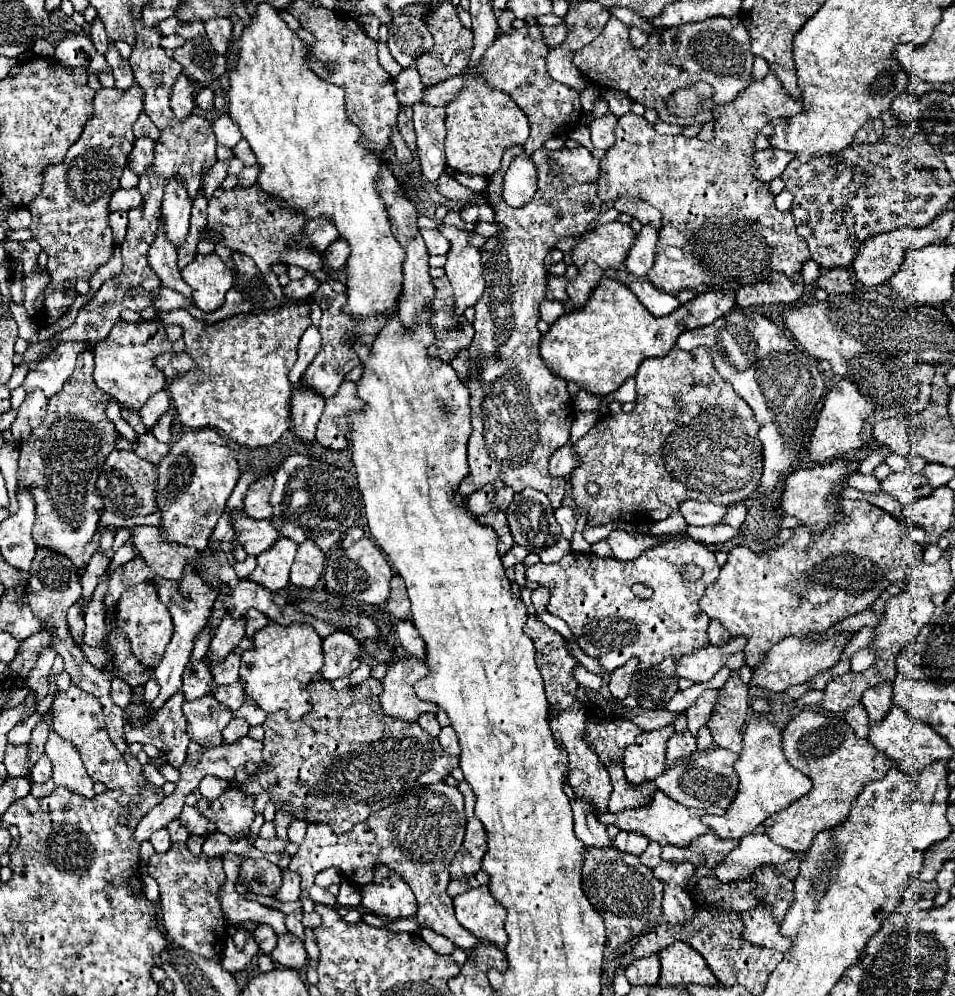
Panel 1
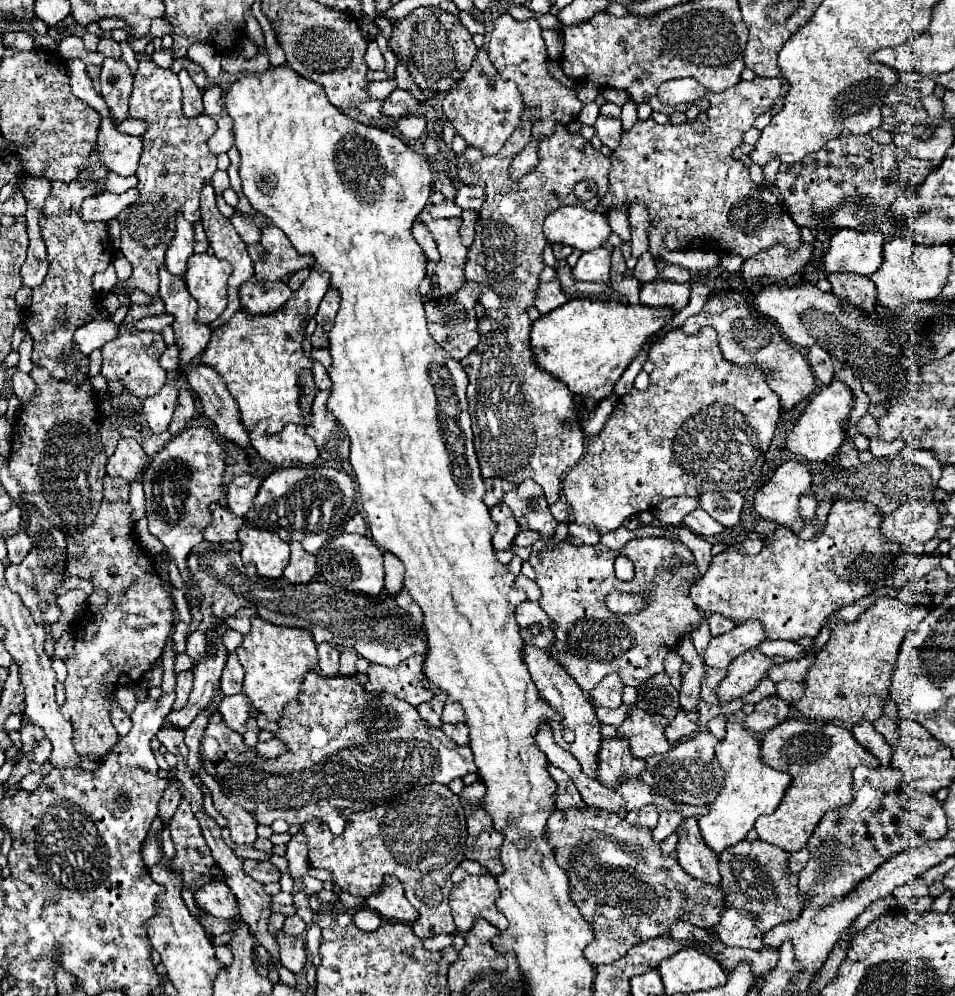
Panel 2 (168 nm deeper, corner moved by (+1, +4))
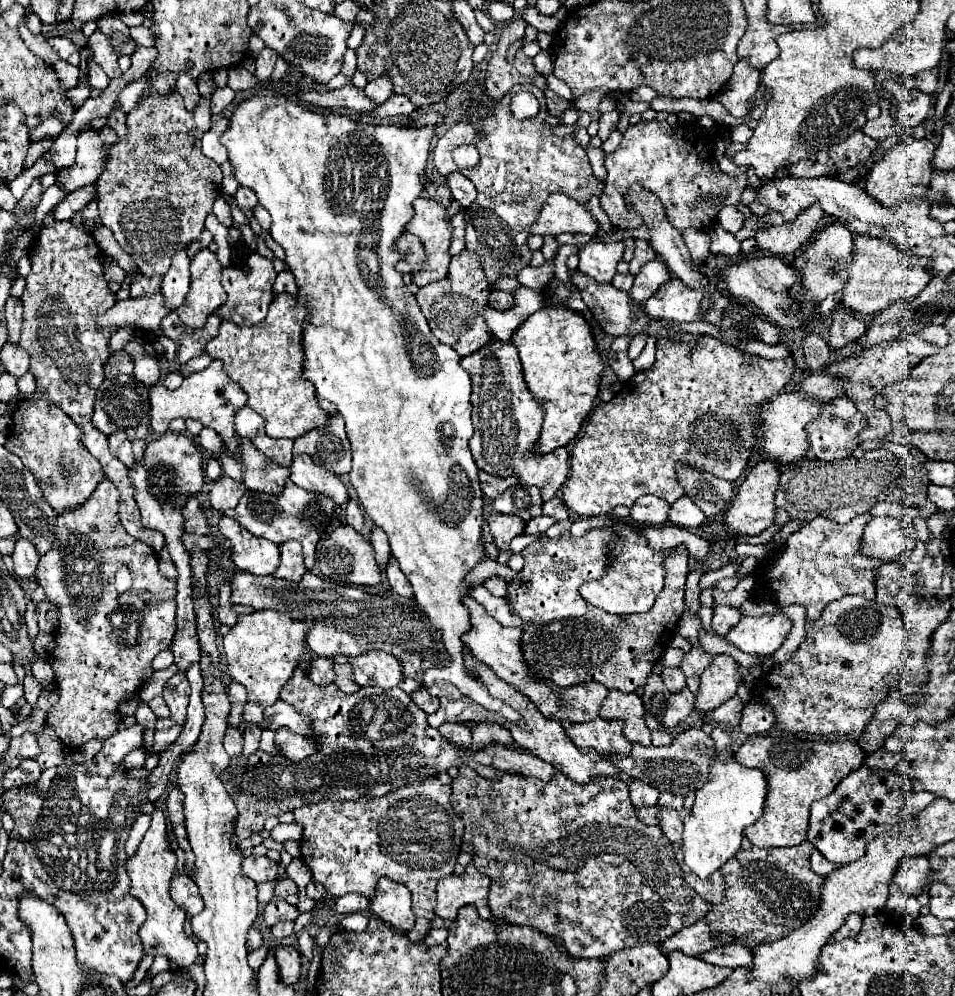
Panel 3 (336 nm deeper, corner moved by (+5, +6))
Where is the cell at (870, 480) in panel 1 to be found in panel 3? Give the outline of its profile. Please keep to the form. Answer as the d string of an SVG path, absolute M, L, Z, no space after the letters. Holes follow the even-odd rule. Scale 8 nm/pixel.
M838 397L838 399L832 399L830 403L822 405L822 413L806 425L806 433L808 433L810 445L816 453L816 457L820 461L834 461L834 459L852 455L852 451L860 443L858 435L866 425L868 425L866 417L854 407L854 403L850 403L850 399L846 399L846 397Z

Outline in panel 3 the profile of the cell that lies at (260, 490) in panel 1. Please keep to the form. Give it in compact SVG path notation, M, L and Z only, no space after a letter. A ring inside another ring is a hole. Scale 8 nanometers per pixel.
M222 475L218 481L212 483L212 497L210 497L210 505L216 511L226 511L226 509L234 509L240 501L240 497L246 493L244 483L230 479L228 475Z

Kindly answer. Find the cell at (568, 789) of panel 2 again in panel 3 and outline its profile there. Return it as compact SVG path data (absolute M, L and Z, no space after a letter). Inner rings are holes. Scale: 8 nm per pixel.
M298 667L292 679L282 687L280 699L312 719L312 731L318 739L318 755L312 755L302 763L288 761L286 757L270 757L264 751L256 751L250 757L240 755L230 759L222 783L238 807L238 839L262 831L268 817L296 811L306 803L322 799L360 799L362 795L380 797L392 787L418 783L424 777L434 777L436 773L444 773L462 763L490 779L498 779L502 771L514 771L542 781L554 777L554 767L548 761L504 745L494 745L492 753L490 747L484 747L476 755L458 759L460 749L446 743L438 729L428 727L428 715L402 689L362 687L358 693L346 695L338 691L334 683L330 687L316 687L306 677L306 671Z

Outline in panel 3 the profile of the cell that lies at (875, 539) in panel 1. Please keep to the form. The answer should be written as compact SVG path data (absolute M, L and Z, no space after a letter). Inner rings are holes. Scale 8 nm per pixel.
M870 513L854 517L846 525L830 523L830 519L816 517L806 523L798 533L792 533L786 541L786 549L778 559L760 563L758 599L772 601L778 607L800 603L806 607L808 619L818 619L822 609L846 595L862 595L864 599L874 599L874 571L886 561L874 561L860 555L860 541Z

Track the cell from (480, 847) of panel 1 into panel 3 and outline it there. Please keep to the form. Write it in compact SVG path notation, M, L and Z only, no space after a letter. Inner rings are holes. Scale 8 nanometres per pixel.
M460 765L458 771L460 771L458 777L450 783L450 787L452 787L450 799L452 799L454 813L458 817L462 817L462 821L464 821L464 843L470 843L474 847L474 855L472 855L474 867L492 879L494 889L490 889L490 909L492 909L494 919L502 917L502 919L508 919L508 923L512 923L512 925L530 925L534 929L540 929L548 937L554 937L572 957L604 959L626 947L634 947L640 943L660 943L662 939L674 935L674 931L680 931L682 927L690 927L692 923L704 919L706 913L710 911L710 905L694 889L686 887L682 869L674 859L672 843L666 839L666 835L660 831L660 827L638 821L638 817L634 813L634 805L630 801L628 785L622 779L598 775L594 779L590 779L588 783L580 785L580 783L574 783L572 779L568 779L562 771L556 771L554 779L548 783L542 783L540 779L524 777L518 773L502 773L502 777L498 781L494 781L494 779L480 777L468 765Z

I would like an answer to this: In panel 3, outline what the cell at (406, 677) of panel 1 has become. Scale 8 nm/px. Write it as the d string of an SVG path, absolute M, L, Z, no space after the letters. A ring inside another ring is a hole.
M366 651L362 655L348 657L348 663L352 667L352 679L362 687L400 687L406 693L412 693L422 687L418 681L404 677L402 665L398 665L398 661L392 655L386 655L384 651Z

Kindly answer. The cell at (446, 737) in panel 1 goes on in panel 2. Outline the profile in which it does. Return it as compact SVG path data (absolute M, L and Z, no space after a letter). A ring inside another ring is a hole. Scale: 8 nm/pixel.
M442 723L440 729L456 745L468 745L468 741L470 741L468 739L468 729L466 729L464 723Z

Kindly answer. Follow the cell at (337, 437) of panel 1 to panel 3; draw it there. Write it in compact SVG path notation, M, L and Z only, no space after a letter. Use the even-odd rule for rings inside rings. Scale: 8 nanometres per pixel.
M330 415L322 427L302 435L302 439L296 439L294 457L304 453L310 455L320 467L336 475L346 475L352 467L352 451L344 419L340 415Z

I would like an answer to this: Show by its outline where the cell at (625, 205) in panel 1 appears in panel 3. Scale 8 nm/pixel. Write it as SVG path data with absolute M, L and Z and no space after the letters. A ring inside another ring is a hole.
M636 241L636 249L634 249L634 257L630 261L630 273L638 275L638 271L642 269L644 263L656 259L656 253L652 251L652 247L646 241Z

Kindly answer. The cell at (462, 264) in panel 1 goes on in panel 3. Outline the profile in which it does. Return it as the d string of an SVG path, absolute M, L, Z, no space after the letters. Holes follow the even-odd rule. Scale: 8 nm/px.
M418 197L414 201L414 217L406 225L406 233L416 235L426 251L426 267L412 273L418 287L446 277L450 265L450 225L448 211L434 199Z

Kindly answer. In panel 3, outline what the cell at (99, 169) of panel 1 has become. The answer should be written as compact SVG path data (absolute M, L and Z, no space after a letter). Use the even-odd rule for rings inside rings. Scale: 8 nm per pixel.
M52 213L44 219L44 229L36 239L34 245L34 253L30 255L32 261L32 271L26 277L26 289L22 295L22 303L24 303L24 321L22 321L22 335L20 335L20 347L26 349L30 353L30 373L36 377L36 387L38 391L46 393L48 399L58 405L74 423L76 427L82 431L82 443L84 447L102 463L104 475L106 479L110 479L114 483L114 487L122 493L120 495L120 523L122 527L136 539L144 541L146 545L150 545L156 553L160 553L164 549L164 535L160 531L148 529L142 525L142 517L138 515L138 505L134 503L132 497L132 487L130 487L130 479L128 479L128 469L126 465L114 457L108 449L108 439L102 431L98 431L92 425L92 411L94 411L94 395L100 387L100 383L104 381L104 365L108 361L108 341L110 337L116 333L116 327L98 327L96 317L102 315L106 309L110 309L116 303L114 293L106 287L106 281L102 277L102 269L100 269L100 259L102 259L102 251L98 249L94 237L90 231L86 229L76 229L70 221L54 221Z

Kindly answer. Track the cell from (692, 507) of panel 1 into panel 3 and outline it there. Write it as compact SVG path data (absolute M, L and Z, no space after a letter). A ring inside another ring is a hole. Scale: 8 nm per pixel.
M646 495L636 499L636 503L630 507L630 517L640 525L662 525L668 521L668 509L670 505L664 499Z

